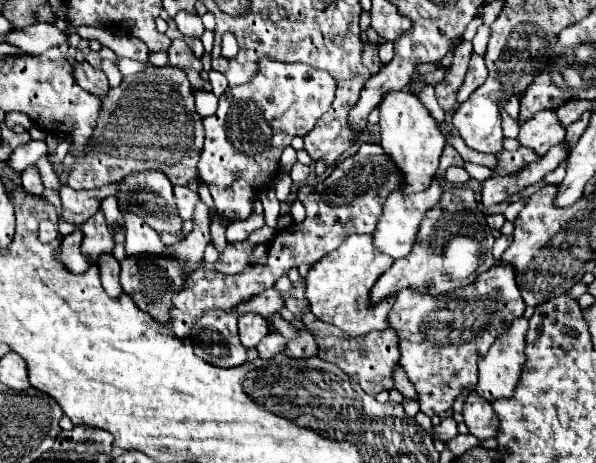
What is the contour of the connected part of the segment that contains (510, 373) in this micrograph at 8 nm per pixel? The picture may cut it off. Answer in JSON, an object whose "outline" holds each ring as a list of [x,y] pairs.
{"outline":[[[525,317],[513,319],[509,331],[497,337],[495,343],[489,347],[487,355],[479,363],[479,381],[475,387],[475,393],[479,397],[487,401],[495,401],[495,399],[505,399],[513,395],[517,387],[517,379],[521,375],[521,367],[525,363],[525,333],[527,333],[527,319]]]}

